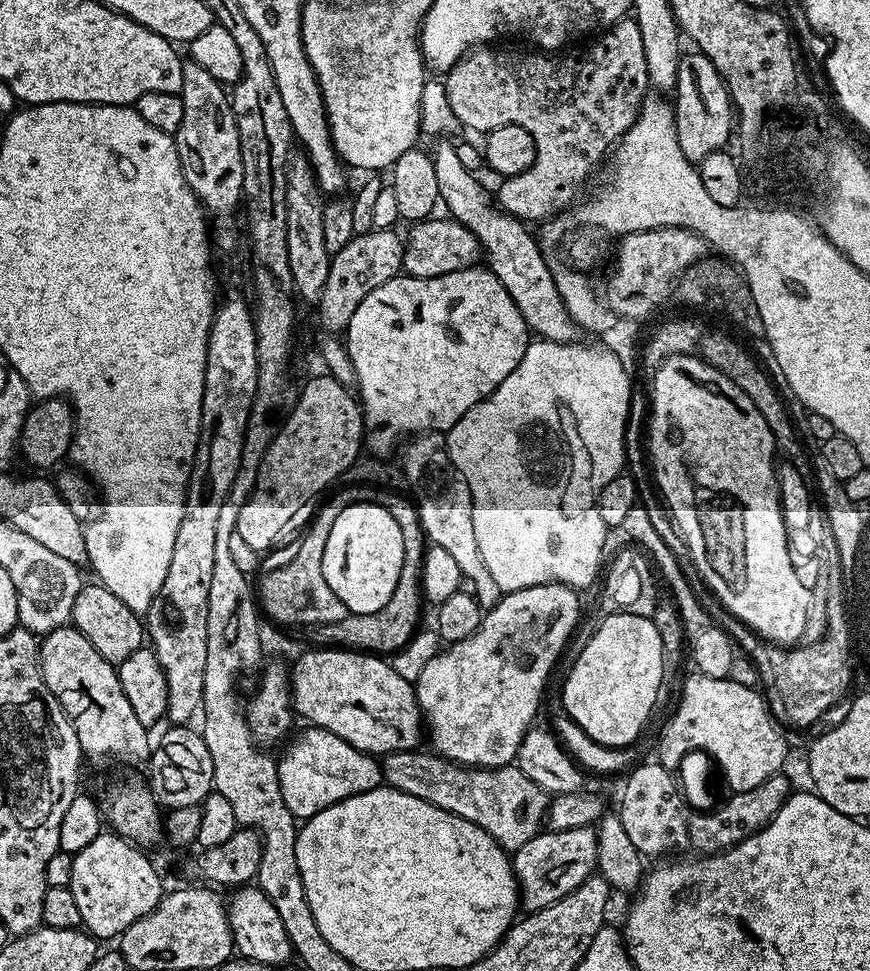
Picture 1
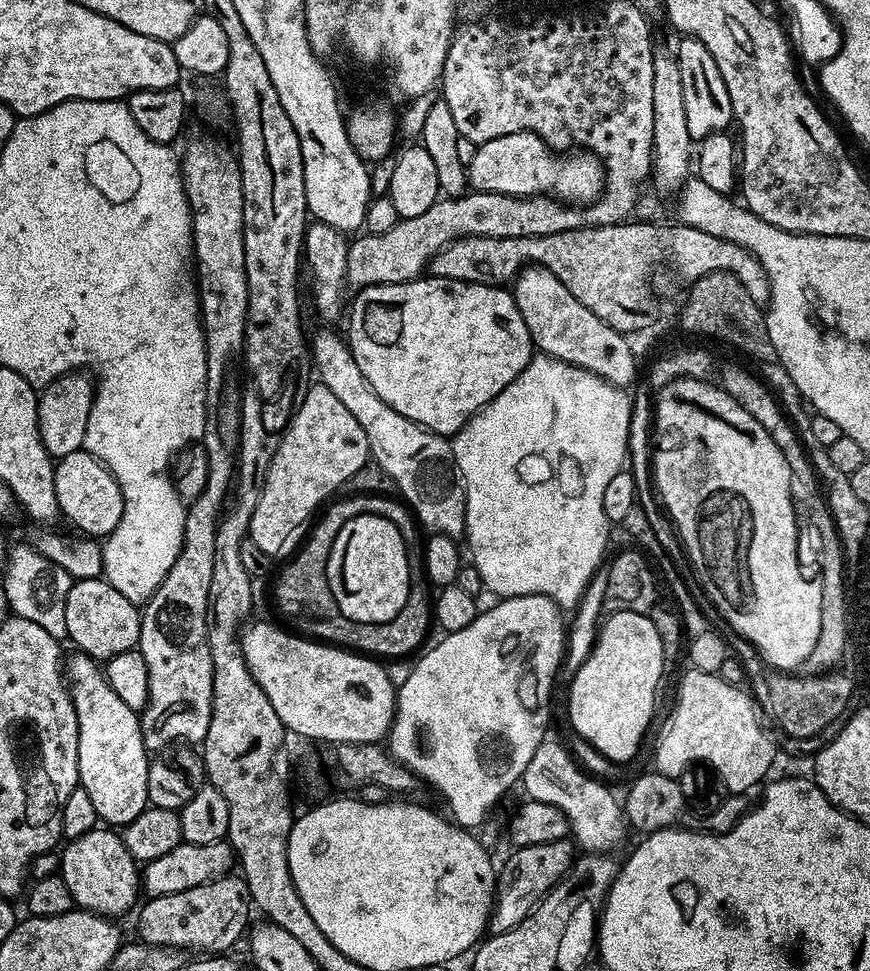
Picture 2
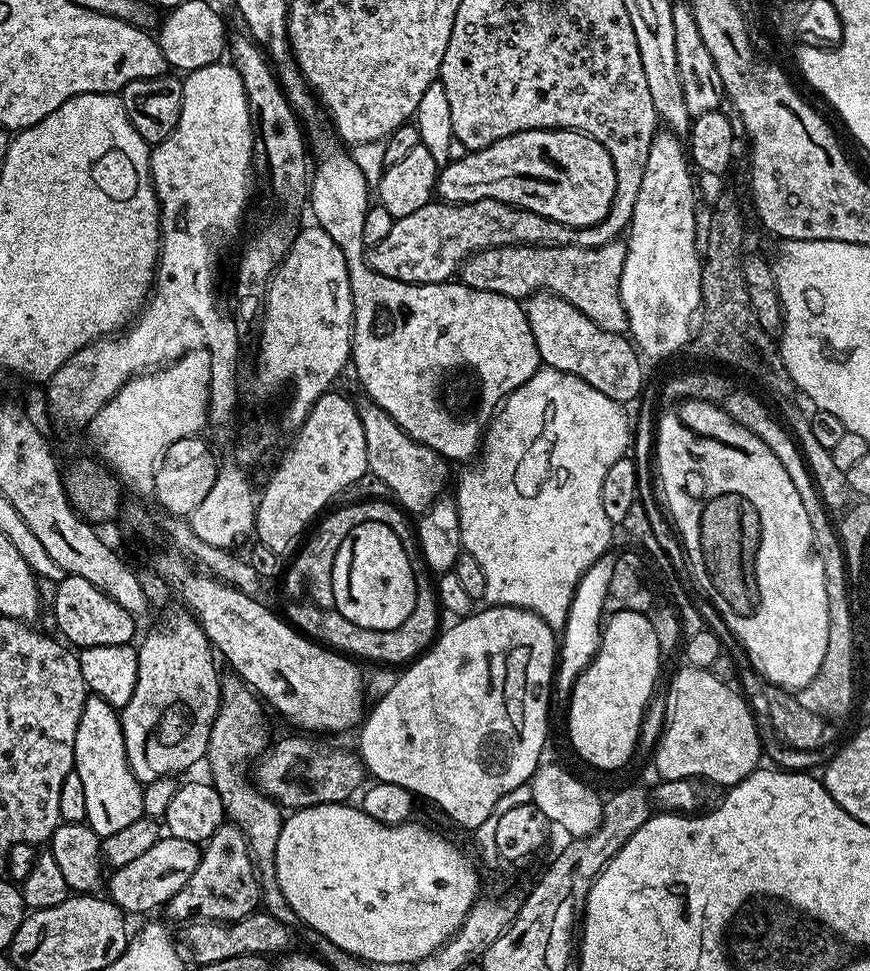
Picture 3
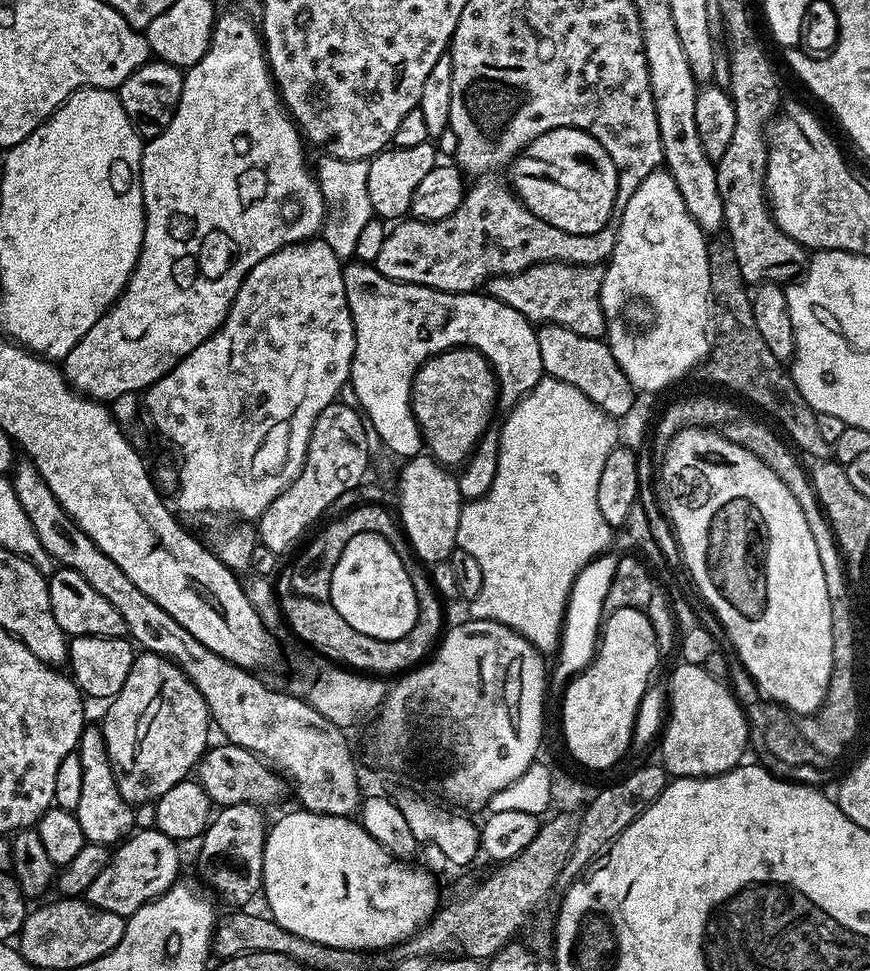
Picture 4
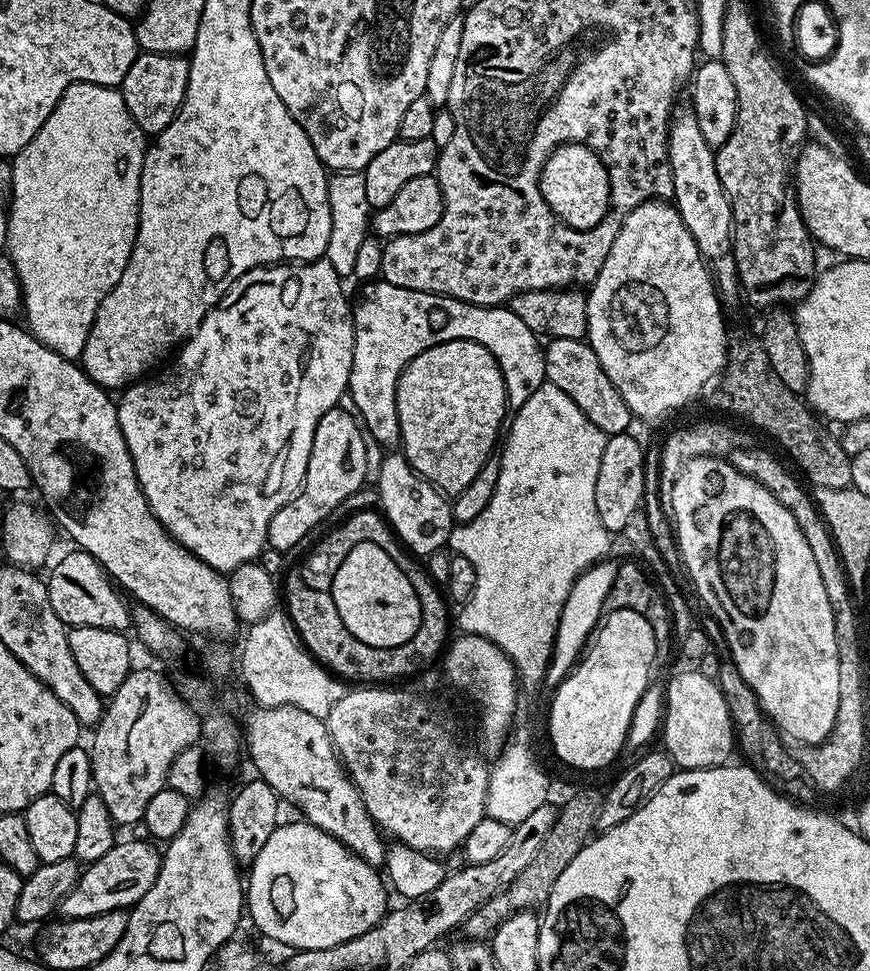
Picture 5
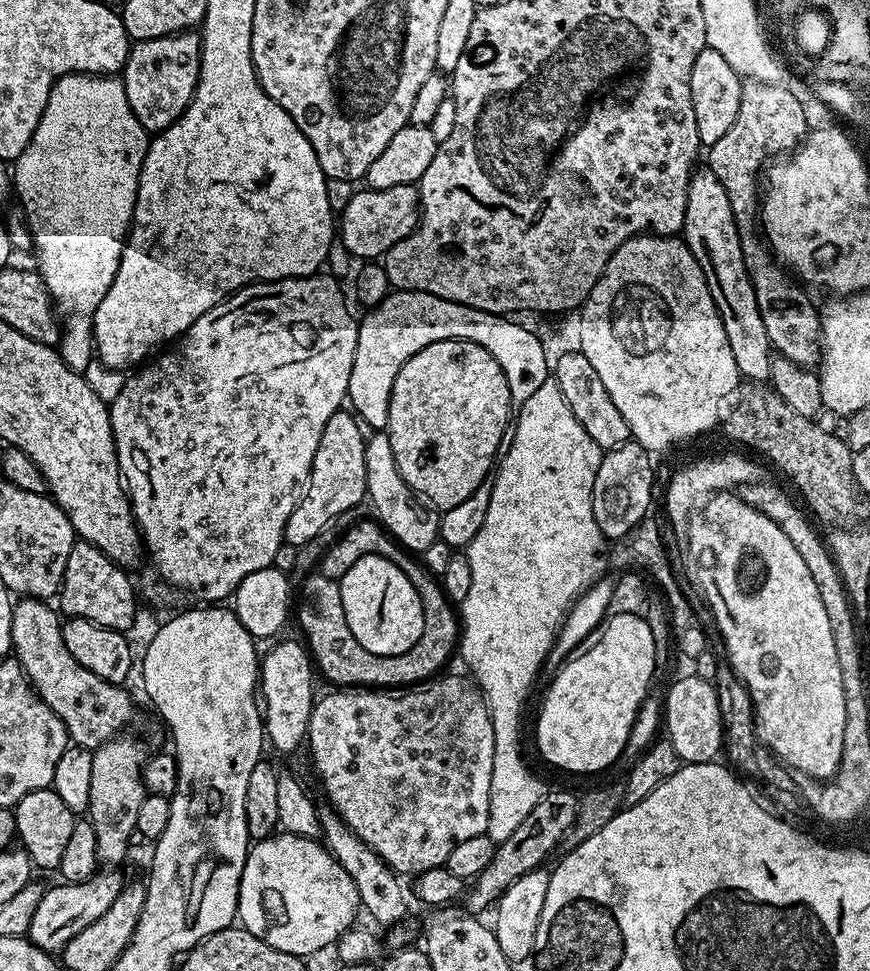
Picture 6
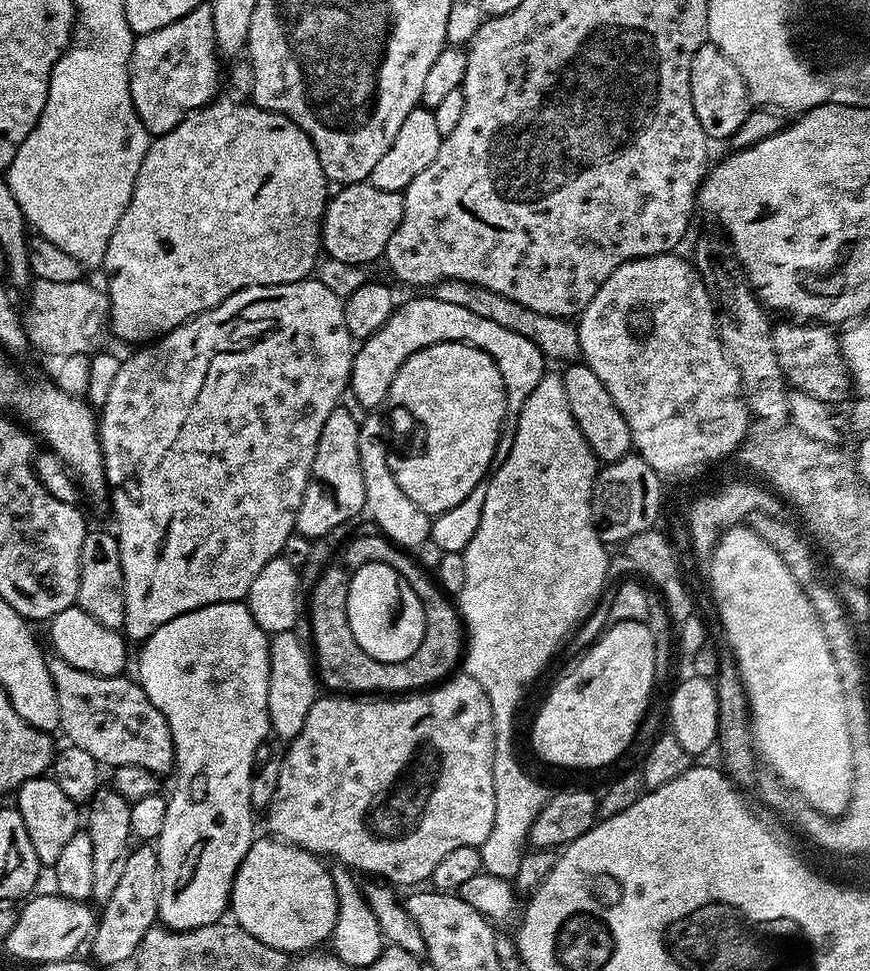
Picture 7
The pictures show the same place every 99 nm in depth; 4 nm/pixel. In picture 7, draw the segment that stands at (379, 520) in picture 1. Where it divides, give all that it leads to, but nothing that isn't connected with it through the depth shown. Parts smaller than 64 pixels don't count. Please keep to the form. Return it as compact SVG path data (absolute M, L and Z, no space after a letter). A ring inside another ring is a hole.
M367 564L355 569L348 582L348 621L362 650L388 664L410 658L424 637L424 604L418 594L385 564Z

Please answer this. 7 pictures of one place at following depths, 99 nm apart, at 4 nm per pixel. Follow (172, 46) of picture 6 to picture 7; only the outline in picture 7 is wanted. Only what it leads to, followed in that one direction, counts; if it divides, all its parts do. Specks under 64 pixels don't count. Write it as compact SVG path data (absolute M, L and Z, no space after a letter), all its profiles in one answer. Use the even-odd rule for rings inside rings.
M201 2L186 14L186 18L178 18L178 22L162 26L162 30L133 39L128 59L130 98L149 137L155 138L174 130L174 126L178 126L178 122L185 120L191 112L205 108L217 99L220 72L216 69L216 60L214 14L208 2Z

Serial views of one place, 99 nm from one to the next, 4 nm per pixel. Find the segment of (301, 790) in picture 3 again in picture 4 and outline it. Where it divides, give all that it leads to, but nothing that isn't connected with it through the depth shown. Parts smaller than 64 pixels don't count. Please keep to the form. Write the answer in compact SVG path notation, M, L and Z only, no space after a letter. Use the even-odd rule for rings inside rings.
M220 742L217 748L216 745L209 747L208 751L200 757L200 762L194 769L194 776L200 785L200 789L208 795L213 805L219 806L220 808L234 806L235 804L255 804L257 806L276 804L283 798L284 786L286 787L286 780L280 772L269 767L260 757L253 754L250 750L227 742Z

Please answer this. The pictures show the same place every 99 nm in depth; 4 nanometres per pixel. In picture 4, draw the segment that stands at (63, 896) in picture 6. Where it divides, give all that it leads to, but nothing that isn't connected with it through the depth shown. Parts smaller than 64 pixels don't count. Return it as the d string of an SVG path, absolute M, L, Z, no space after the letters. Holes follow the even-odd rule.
M157 828L133 831L109 855L102 874L90 882L86 893L88 903L125 918L133 916L143 904L149 904L169 892L173 884L181 879L180 852L176 848L179 848L177 841L162 834Z

